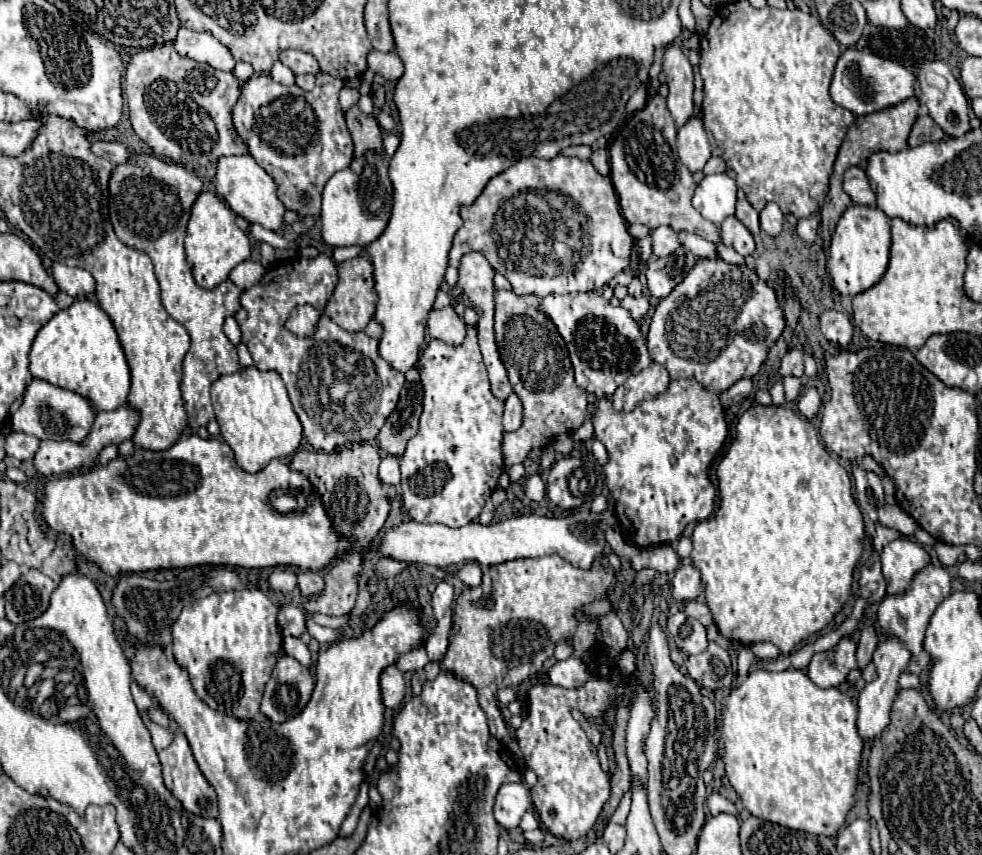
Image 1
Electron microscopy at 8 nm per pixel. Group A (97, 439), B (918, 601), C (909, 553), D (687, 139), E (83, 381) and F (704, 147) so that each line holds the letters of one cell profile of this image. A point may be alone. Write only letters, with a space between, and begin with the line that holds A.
A
B
C
D F
E

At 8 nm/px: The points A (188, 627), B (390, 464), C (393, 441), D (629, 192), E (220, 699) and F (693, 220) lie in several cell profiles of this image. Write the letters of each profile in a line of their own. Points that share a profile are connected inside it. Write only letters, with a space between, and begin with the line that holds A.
A E
B
C
D F

